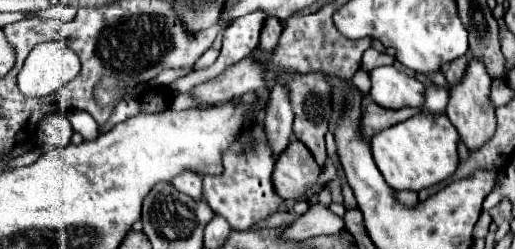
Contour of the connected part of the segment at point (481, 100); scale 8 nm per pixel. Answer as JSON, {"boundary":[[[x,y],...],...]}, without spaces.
{"boundary":[[[472,57],[468,61],[462,81],[448,89],[450,99],[446,105],[446,115],[452,121],[452,125],[458,129],[458,133],[468,149],[478,149],[478,145],[484,145],[494,135],[496,117],[494,117],[494,109],[490,107],[490,99],[488,99],[490,83],[492,83],[492,79],[486,73],[486,67],[480,63],[478,57]]]}

